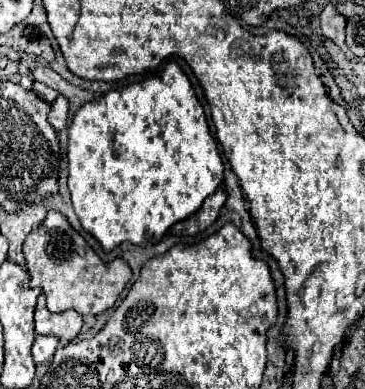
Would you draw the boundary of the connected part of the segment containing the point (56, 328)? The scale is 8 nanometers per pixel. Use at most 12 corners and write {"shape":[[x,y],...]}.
{"shape":[[39,296],[35,310],[37,334],[71,342],[83,318],[69,310],[53,314]]}

